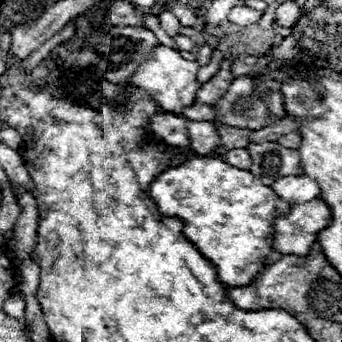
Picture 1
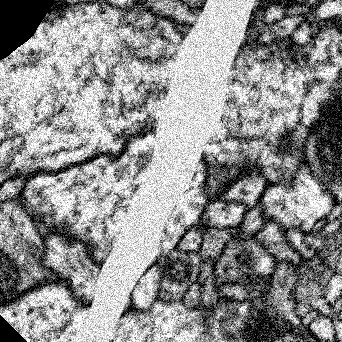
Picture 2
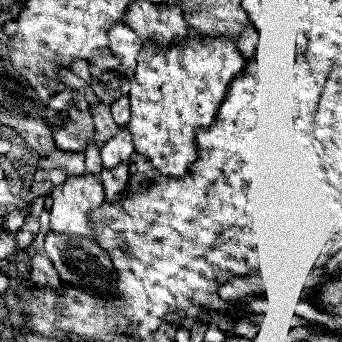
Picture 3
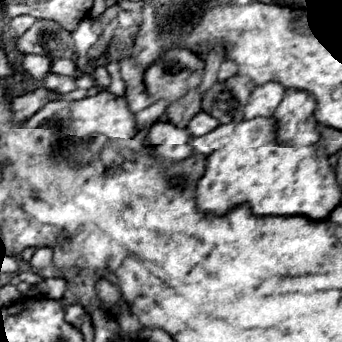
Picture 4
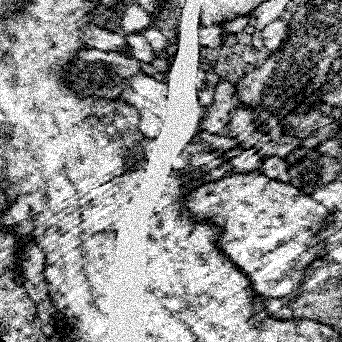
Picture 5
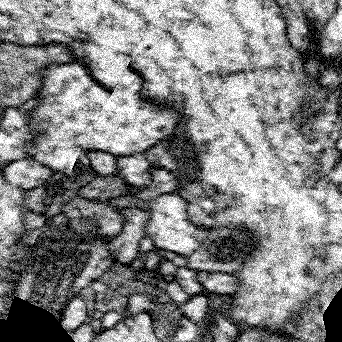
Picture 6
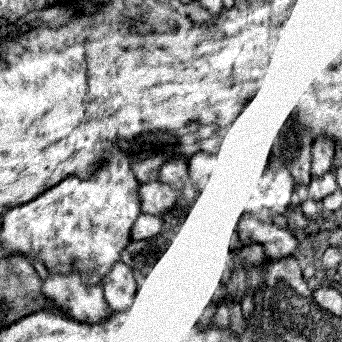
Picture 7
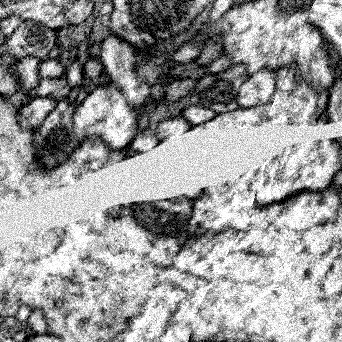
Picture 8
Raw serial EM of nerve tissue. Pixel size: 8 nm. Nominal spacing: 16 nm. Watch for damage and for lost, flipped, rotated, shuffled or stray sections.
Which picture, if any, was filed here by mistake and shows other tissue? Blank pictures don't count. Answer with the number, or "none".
none

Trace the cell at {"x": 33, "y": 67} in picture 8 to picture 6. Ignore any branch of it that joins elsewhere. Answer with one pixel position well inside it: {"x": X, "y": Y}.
{"x": 196, "y": 308}

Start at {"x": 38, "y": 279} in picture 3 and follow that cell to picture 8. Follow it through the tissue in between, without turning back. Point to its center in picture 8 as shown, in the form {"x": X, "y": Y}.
{"x": 32, "y": 115}

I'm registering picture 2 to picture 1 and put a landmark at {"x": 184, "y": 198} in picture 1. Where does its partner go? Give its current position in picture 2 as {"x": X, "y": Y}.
{"x": 136, "y": 163}

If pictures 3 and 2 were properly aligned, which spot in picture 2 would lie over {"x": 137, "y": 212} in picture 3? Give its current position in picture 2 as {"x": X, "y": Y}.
{"x": 251, "y": 154}

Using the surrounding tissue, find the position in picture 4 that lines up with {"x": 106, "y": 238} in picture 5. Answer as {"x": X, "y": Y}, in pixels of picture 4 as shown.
{"x": 195, "y": 275}

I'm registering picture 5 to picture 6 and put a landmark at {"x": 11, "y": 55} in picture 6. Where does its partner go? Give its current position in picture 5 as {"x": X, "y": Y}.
{"x": 327, "y": 313}

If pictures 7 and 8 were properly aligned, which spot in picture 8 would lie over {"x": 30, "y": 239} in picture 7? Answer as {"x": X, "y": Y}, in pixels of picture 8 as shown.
{"x": 317, "y": 147}

